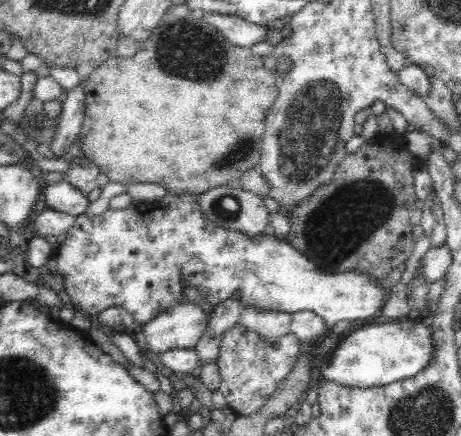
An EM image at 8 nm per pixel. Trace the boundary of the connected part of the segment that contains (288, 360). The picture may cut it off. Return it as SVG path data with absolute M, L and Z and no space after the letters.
M236 323L224 334L220 344L216 365L220 373L219 391L223 394L226 406L238 416L250 416L261 406L295 367L301 342L293 332L276 339L275 343L266 343L260 335L248 331Z

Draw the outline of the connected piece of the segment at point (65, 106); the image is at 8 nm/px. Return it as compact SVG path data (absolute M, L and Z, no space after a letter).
M78 84L76 87L67 92L66 99L61 103L62 110L60 110L60 116L58 116L58 126L54 128L54 136L52 140L48 142L50 152L54 155L49 160L60 160L68 152L72 143L80 134L80 126L82 126L82 120L84 120L84 89L82 85Z

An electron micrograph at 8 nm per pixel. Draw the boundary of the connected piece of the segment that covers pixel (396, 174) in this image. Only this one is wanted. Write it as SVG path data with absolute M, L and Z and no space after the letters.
M378 131L373 143L363 143L357 152L348 155L338 165L329 184L323 185L296 205L288 214L290 226L288 235L278 237L278 240L300 251L310 259L310 262L314 262L319 270L328 274L353 270L365 272L378 280L386 279L394 268L398 268L410 258L414 250L413 227L410 220L418 200L414 176L421 165L423 162L409 151L408 140L404 133Z

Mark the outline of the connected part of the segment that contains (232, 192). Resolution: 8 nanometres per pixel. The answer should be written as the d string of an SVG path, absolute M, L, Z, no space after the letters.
M230 186L219 187L197 196L196 203L205 222L223 230L240 232L246 238L258 238L269 225L270 213L264 206L263 198L248 190L239 190Z

